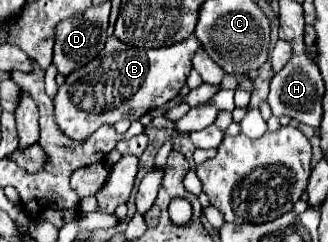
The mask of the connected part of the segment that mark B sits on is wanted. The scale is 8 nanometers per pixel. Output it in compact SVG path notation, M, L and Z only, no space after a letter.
M196 35L170 45L168 49L140 49L108 37L100 55L70 73L66 83L58 89L58 95L54 97L58 127L64 135L82 141L100 125L114 125L120 119L140 119L148 109L164 105L180 93L186 85L188 73L192 71L190 59L198 49L202 49L202 45Z

